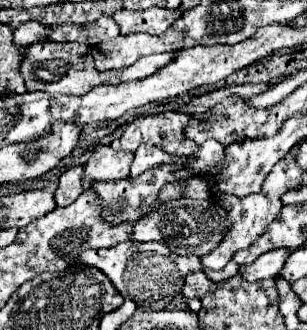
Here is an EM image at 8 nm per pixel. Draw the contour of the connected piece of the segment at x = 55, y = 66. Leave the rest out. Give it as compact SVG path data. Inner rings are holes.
M45 40L39 44L31 44L25 48L23 54L23 64L19 66L21 76L25 80L27 92L49 92L49 94L75 94L75 96L83 96L87 94L91 88L95 86L103 86L103 84L121 84L121 82L129 82L129 80L139 80L139 78L147 78L151 76L155 70L163 68L163 64L171 62L171 58L175 54L165 52L165 54L151 54L145 56L141 60L137 60L133 66L129 68L121 68L121 70L109 70L109 72L97 72L93 66L93 56L91 56L91 48L87 44L77 44L77 42L53 42L53 40Z

